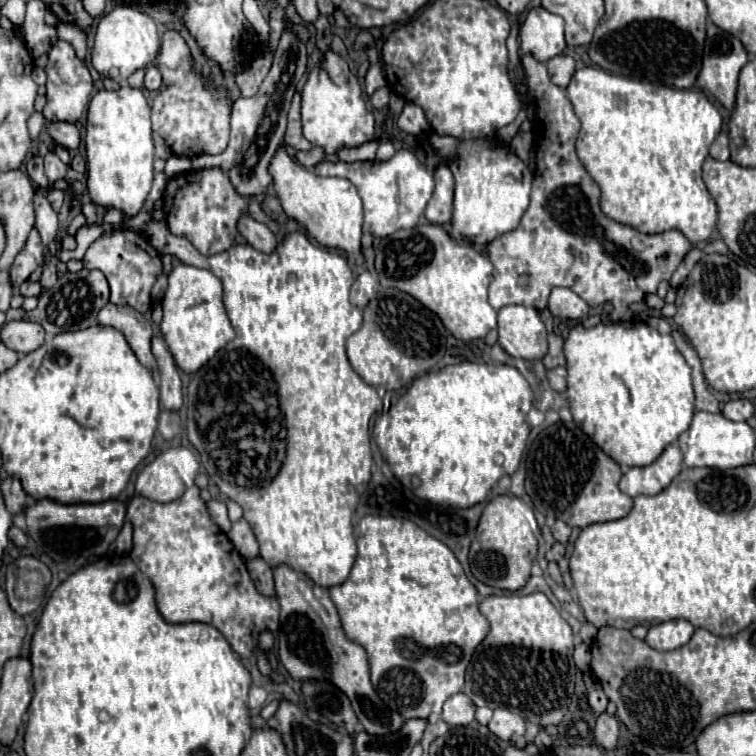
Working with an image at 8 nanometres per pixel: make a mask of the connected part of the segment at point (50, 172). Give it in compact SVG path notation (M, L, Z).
M47 152L45 154L45 174L47 174L49 182L61 180L67 174L67 166L59 160L59 156L55 152Z

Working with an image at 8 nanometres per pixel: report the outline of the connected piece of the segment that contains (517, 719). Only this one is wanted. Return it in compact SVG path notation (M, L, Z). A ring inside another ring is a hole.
M497 708L493 712L493 718L489 722L489 730L511 744L519 744L523 742L523 734L525 734L525 722L521 716L505 710L505 708Z

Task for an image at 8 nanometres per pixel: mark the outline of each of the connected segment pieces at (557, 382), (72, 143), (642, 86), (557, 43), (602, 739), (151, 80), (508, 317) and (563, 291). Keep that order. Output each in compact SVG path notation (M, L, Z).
M563 366L547 370L547 380L549 380L549 384L555 392L565 392L565 388L567 388L567 370Z
M47 122L47 130L51 134L51 138L67 148L67 150L77 150L79 146L79 130L75 128L75 124L69 122Z
M585 66L573 74L567 96L581 120L577 156L601 188L601 210L609 218L645 234L659 234L675 228L681 230L691 244L707 240L717 222L717 206L705 188L701 166L709 154L709 146L721 130L721 114L709 98L695 88L679 90L644 80L631 80L629 76L609 74L595 66Z
M537 6L529 10L519 30L519 38L523 54L531 54L535 60L547 62L553 56L565 52L563 18Z
M607 712L601 714L597 718L597 726L595 726L595 740L597 744L607 750L607 752L613 752L617 748L617 738L619 738L619 722L609 716Z
M149 66L145 72L145 88L147 90L159 90L161 88L161 74L157 66Z
M505 306L497 316L499 344L513 358L541 360L547 354L547 330L535 308Z
M553 288L549 296L549 310L553 316L581 320L589 314L589 306L571 288Z

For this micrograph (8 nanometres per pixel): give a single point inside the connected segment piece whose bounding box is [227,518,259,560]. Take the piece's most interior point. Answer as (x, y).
(241, 535)

